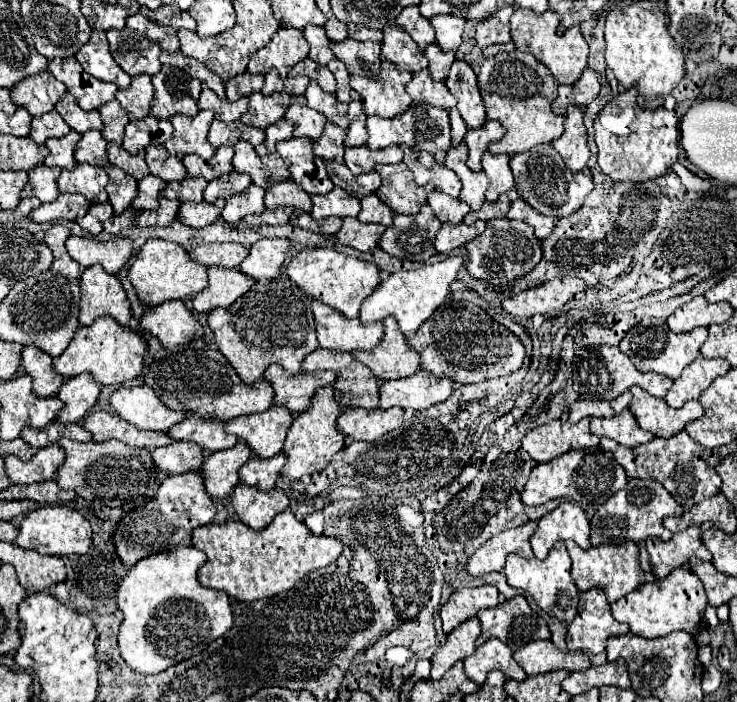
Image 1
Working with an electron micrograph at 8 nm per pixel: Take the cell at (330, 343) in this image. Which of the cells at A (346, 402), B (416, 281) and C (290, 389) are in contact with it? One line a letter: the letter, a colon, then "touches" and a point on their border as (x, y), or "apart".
A: touches (335, 350)
B: touches (369, 323)
C: apart

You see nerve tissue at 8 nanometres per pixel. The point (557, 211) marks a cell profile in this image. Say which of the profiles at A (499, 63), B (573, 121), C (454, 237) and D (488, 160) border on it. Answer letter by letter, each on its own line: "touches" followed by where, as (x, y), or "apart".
A: touches (531, 148)
B: touches (563, 161)
C: apart
D: touches (511, 170)

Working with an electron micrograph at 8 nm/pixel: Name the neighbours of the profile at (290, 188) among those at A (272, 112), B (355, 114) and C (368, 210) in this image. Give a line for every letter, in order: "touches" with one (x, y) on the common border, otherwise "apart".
A: apart
B: apart
C: apart

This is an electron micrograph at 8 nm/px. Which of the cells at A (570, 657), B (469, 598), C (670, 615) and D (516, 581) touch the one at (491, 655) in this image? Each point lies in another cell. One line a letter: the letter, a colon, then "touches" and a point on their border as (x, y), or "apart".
A: touches (519, 664)
B: apart
C: apart
D: apart

